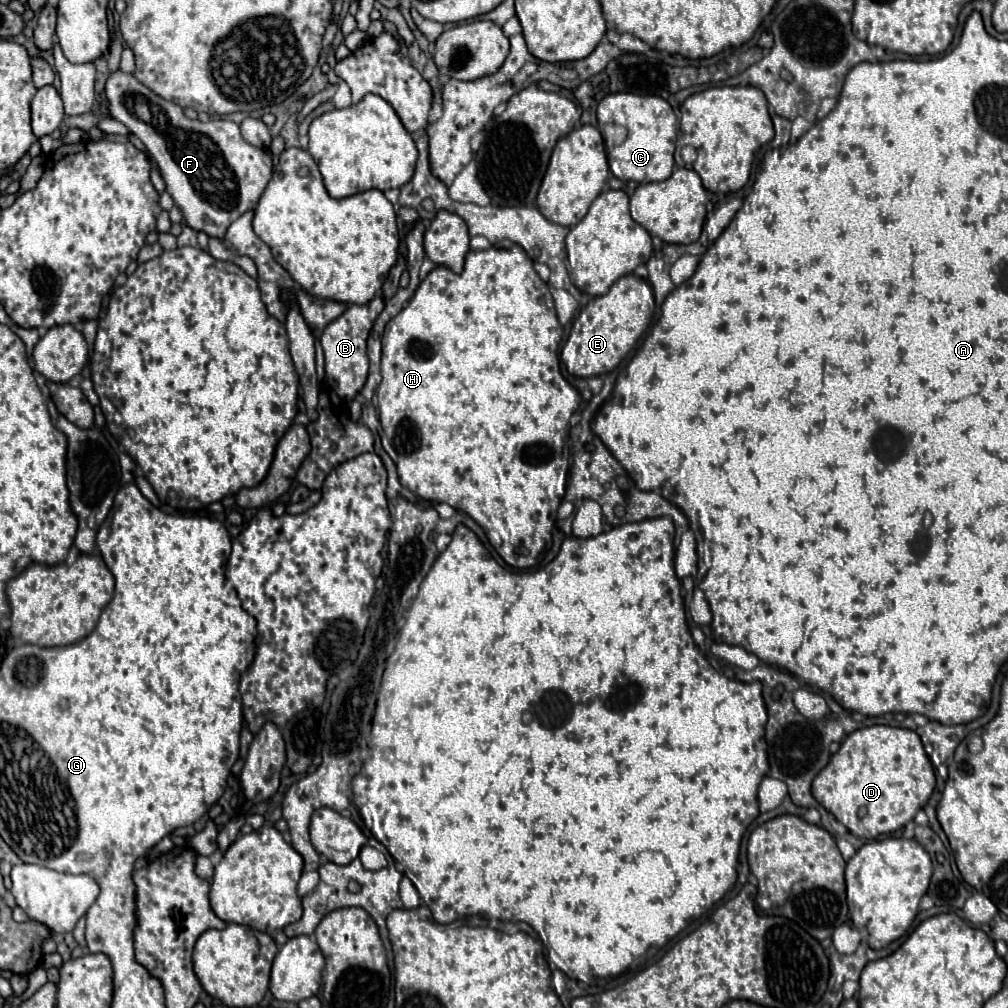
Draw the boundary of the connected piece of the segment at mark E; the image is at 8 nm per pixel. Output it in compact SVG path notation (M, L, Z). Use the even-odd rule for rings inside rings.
M630 273L620 277L606 295L594 297L574 319L570 337L562 349L566 369L576 377L610 373L634 347L654 313L654 293L645 279Z

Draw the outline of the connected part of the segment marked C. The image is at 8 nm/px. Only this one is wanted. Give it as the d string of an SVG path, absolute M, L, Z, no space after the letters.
M612 93L598 105L598 129L606 125L622 125L628 131L624 143L608 147L610 171L622 181L650 183L664 181L674 171L674 141L678 135L678 119L668 101L656 95L634 95L634 93Z

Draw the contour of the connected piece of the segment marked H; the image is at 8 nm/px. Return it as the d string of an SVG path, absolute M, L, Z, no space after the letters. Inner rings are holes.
M520 245L510 249L490 247L486 251L470 251L462 273L452 273L448 267L436 267L416 289L414 297L394 319L388 321L382 335L380 387L377 388L379 420L384 429L384 451L392 457L398 469L400 483L422 499L442 501L458 511L468 513L486 533L496 553L516 569L528 569L538 563L544 549L552 545L552 527L556 523L556 509L567 487L570 453L562 453L568 433L568 419L580 405L580 395L560 373L559 348L562 341L562 326L556 319L554 301L548 283L544 283L532 267L532 259Z

